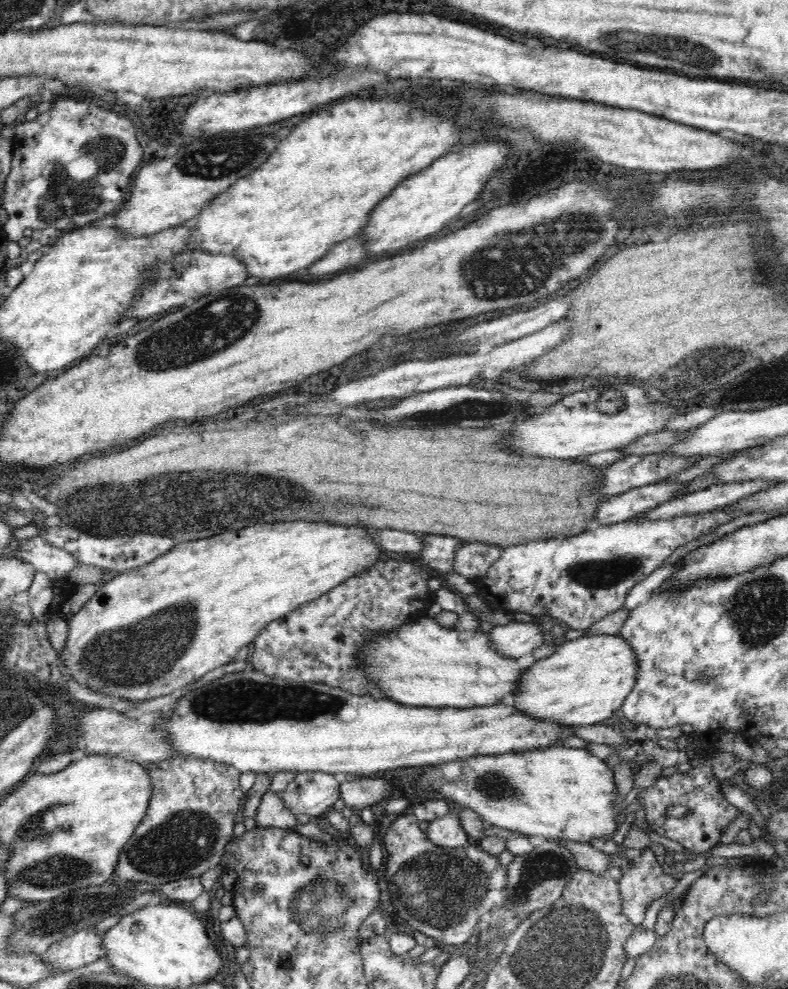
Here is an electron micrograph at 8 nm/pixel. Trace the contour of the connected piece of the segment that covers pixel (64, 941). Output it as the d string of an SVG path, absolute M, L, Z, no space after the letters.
M90 929L65 936L41 954L41 961L60 973L82 968L103 957L101 936L104 933L94 933Z

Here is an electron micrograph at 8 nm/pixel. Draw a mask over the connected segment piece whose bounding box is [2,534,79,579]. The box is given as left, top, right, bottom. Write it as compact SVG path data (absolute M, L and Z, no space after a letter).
M39 534L24 541L12 538L2 555L20 557L51 579L66 578L68 572L79 563L70 552L48 544Z

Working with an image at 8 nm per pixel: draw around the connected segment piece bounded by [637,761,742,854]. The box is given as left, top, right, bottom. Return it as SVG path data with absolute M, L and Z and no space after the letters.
M710 761L685 774L676 771L669 777L661 775L651 786L640 789L637 801L645 809L646 822L654 832L680 842L695 854L704 854L720 843L722 831L742 813L724 797Z

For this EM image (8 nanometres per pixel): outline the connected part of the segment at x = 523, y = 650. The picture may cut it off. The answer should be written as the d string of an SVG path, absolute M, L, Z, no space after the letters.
M512 621L506 626L494 626L489 634L492 649L510 659L531 654L534 649L546 644L539 624Z

